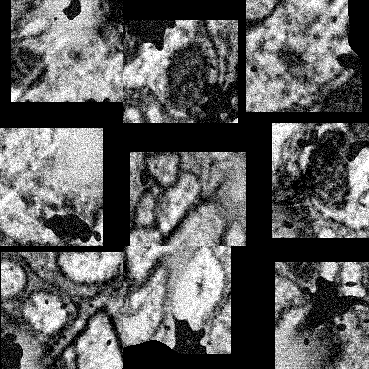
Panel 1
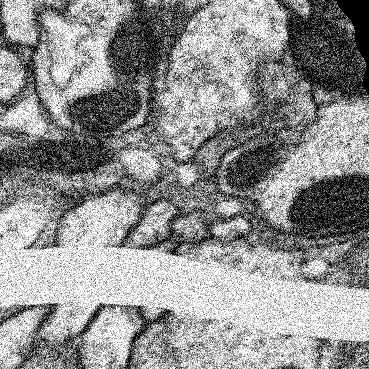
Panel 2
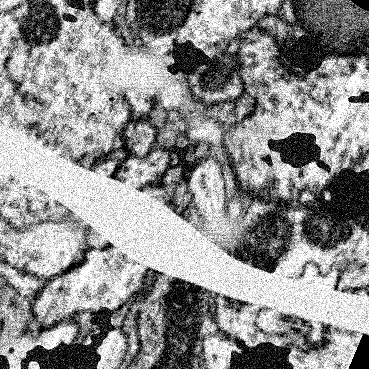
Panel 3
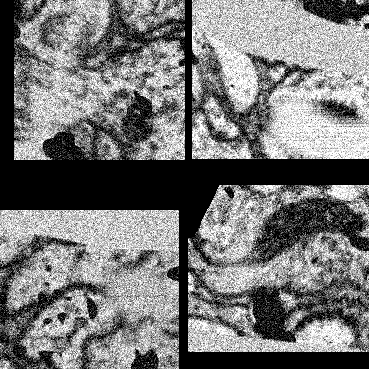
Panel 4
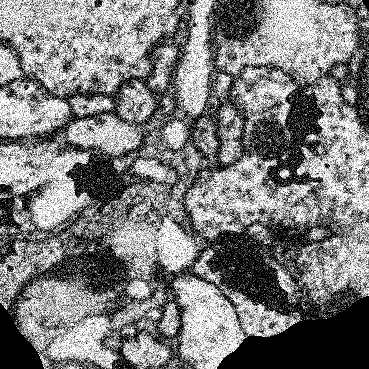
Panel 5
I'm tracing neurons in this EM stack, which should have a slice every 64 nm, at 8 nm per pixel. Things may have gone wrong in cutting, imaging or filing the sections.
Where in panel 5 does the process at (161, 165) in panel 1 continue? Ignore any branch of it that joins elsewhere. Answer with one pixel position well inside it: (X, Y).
(134, 103)

